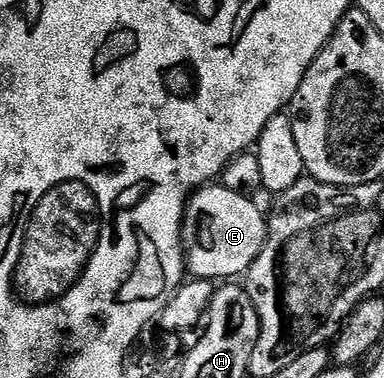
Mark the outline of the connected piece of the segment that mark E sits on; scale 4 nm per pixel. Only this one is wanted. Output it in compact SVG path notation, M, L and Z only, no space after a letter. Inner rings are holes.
M221 184L200 186L188 198L183 211L183 252L186 269L194 277L235 280L238 279L235 278L238 274L239 277L246 275L247 269L251 267L253 260L257 260L267 239L267 219L264 211L259 211L251 202L254 201L248 195L229 192L229 188L225 188Z

